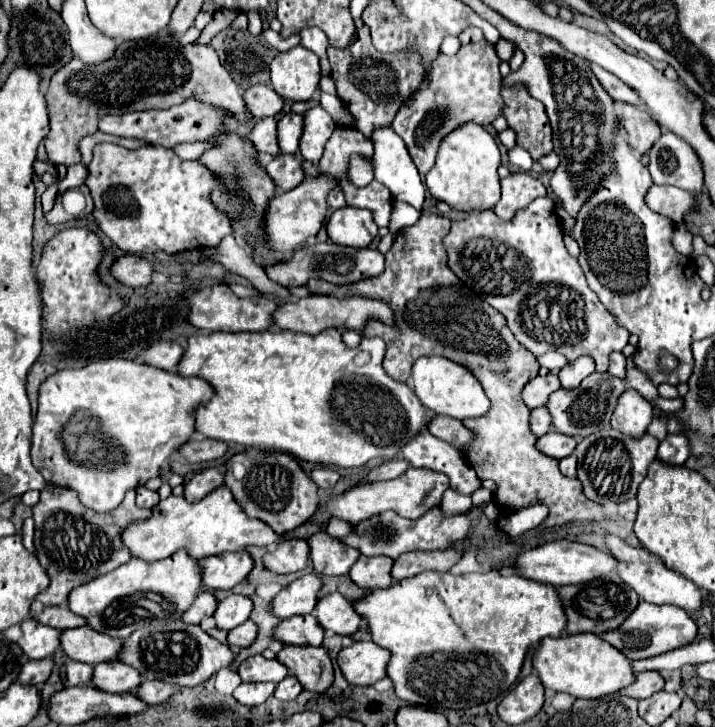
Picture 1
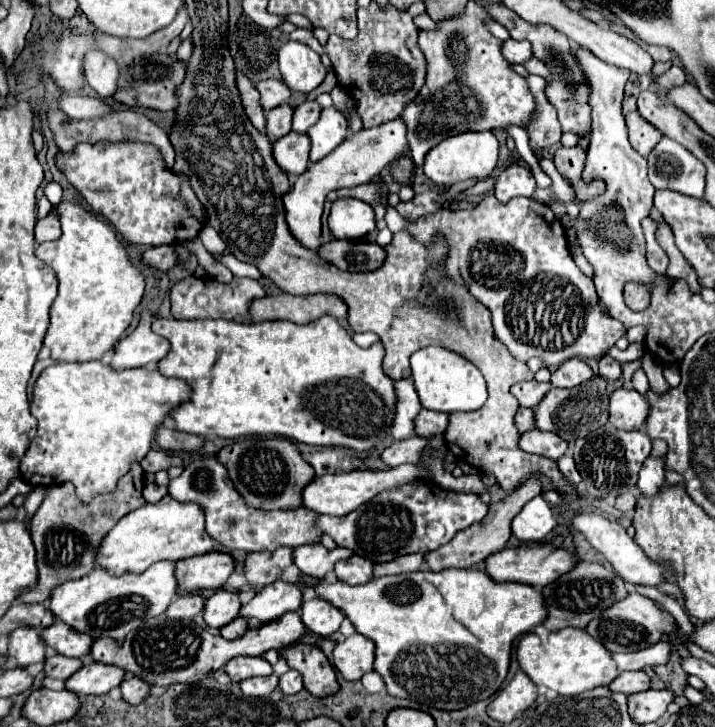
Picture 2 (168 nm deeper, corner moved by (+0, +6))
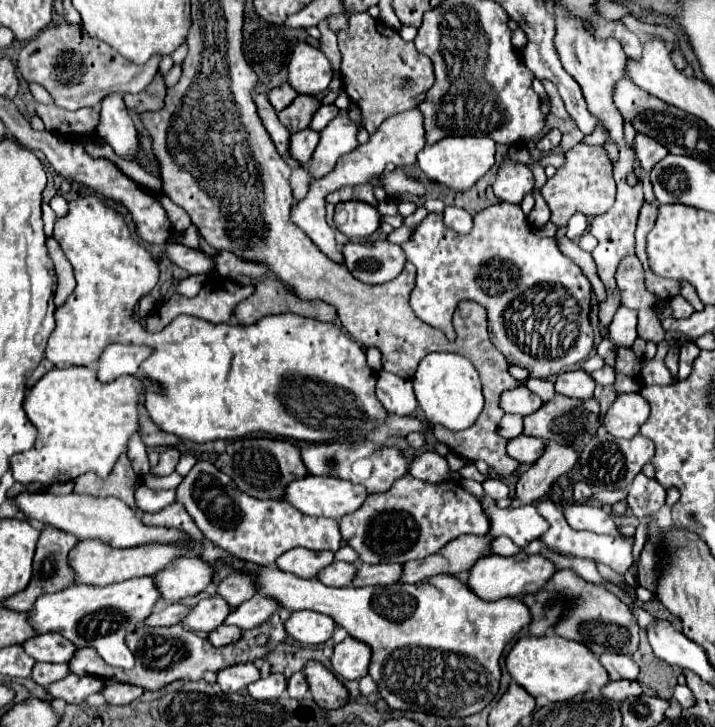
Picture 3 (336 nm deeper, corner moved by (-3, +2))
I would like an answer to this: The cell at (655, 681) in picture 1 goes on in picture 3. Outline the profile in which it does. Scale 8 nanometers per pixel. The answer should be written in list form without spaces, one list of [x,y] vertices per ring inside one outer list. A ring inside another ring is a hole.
[[[617,680],[617,682],[609,682],[601,688],[601,694],[605,698],[611,698],[611,700],[625,700],[629,696],[639,696],[641,694],[641,686],[635,682],[635,680]]]

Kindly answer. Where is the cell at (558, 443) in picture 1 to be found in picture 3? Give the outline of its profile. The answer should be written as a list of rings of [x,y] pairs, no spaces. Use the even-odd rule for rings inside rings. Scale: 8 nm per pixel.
[[[521,434],[507,442],[507,454],[513,460],[517,460],[519,464],[533,464],[535,458],[539,458],[539,454],[543,454],[543,446],[545,446],[543,440]]]

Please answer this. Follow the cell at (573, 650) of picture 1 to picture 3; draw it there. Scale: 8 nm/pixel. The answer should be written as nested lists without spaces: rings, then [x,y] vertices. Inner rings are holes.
[[[545,634],[541,638],[519,638],[505,658],[505,668],[511,674],[511,678],[535,698],[536,710],[553,702],[563,702],[577,694],[583,694],[591,686],[603,688],[609,682],[605,668],[601,666],[597,656],[587,650],[587,646],[559,638],[555,634]]]

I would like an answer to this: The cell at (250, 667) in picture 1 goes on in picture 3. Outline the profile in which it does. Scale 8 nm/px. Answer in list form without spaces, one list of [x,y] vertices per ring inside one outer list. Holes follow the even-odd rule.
[[[247,662],[247,664],[233,664],[229,668],[223,668],[217,672],[217,684],[221,686],[221,690],[225,694],[231,694],[231,692],[237,692],[239,688],[251,684],[259,680],[259,670],[253,662]]]

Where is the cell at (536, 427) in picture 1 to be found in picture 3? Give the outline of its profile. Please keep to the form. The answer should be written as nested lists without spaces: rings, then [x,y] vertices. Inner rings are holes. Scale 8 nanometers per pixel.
[[[505,414],[505,416],[501,418],[501,422],[499,422],[497,432],[499,432],[503,438],[507,438],[507,440],[519,436],[519,434],[523,432],[523,418],[517,416],[517,414]]]

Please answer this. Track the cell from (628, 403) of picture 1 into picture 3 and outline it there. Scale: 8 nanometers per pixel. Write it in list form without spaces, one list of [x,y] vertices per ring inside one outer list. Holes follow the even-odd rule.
[[[619,394],[603,418],[603,426],[615,438],[633,438],[647,420],[649,406],[641,394]]]

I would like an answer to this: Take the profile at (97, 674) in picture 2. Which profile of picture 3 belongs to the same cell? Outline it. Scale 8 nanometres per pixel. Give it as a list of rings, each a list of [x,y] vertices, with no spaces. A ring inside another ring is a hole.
[[[67,674],[67,678],[49,684],[47,692],[51,694],[51,698],[61,698],[67,704],[79,704],[83,702],[85,696],[99,692],[101,686],[103,686],[101,678],[91,678],[91,676],[79,678],[77,674]]]

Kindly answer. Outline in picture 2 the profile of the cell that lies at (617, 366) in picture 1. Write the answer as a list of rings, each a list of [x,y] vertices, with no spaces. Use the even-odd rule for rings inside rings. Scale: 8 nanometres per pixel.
[[[604,356],[600,358],[600,364],[598,364],[598,374],[608,378],[608,380],[618,380],[622,376],[622,366],[618,360],[614,360],[612,356]]]

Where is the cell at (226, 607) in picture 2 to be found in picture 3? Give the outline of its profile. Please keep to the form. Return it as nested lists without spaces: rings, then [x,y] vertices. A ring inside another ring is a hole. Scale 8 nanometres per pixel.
[[[211,596],[207,600],[201,600],[195,608],[191,608],[191,612],[181,620],[181,624],[187,626],[191,632],[209,634],[211,630],[221,626],[227,614],[229,614],[227,602],[223,602],[223,598],[219,596]]]

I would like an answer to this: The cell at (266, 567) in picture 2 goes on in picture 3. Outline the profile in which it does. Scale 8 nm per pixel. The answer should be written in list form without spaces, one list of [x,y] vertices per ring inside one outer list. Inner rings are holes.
[[[229,574],[217,586],[217,596],[221,596],[231,610],[249,600],[253,594],[255,590],[251,590],[251,578],[247,578],[247,574]]]

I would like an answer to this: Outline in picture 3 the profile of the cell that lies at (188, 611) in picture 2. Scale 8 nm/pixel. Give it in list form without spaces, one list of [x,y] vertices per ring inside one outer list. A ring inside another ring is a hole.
[[[169,604],[167,608],[163,608],[161,612],[153,612],[147,620],[145,626],[171,626],[171,624],[179,624],[179,620],[183,618],[183,614],[187,614],[189,606],[183,604]]]

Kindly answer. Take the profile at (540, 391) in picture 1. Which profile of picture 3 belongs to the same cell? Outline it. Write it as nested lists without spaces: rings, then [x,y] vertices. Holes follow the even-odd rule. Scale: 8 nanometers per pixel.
[[[517,386],[511,390],[505,390],[501,394],[499,406],[505,414],[519,414],[519,416],[529,416],[537,412],[543,406],[543,400],[533,394],[527,386]]]

